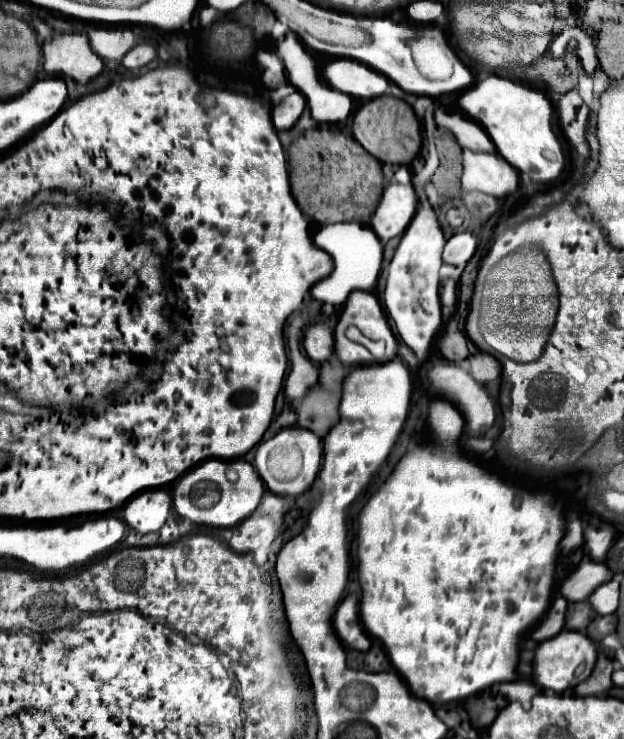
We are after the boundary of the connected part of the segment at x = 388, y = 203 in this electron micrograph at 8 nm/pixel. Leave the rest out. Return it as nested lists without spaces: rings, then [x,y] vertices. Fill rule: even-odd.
[[[391,182],[385,188],[379,208],[371,218],[373,232],[381,242],[389,242],[391,238],[401,236],[407,230],[411,218],[417,212],[417,202],[419,200],[411,184],[405,186],[399,182]]]

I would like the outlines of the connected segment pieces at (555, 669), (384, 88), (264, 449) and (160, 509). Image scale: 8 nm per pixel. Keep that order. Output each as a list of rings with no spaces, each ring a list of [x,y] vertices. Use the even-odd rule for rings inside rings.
[[[563,630],[555,638],[539,644],[537,656],[533,662],[535,670],[535,682],[537,686],[545,690],[553,690],[557,694],[565,692],[567,688],[575,688],[579,682],[587,680],[595,668],[597,662],[597,646],[595,642],[583,634],[583,632],[573,632],[573,630]]]
[[[339,58],[339,60],[329,62],[323,68],[323,78],[327,80],[331,88],[345,92],[349,96],[365,98],[365,100],[389,94],[387,76],[351,58]]]
[[[287,428],[257,446],[255,468],[273,494],[301,496],[305,490],[309,490],[321,468],[321,454],[323,446],[319,436],[305,428]]]
[[[145,490],[127,502],[123,510],[123,518],[133,530],[141,534],[149,534],[161,530],[161,526],[169,516],[169,510],[171,510],[169,492]]]

